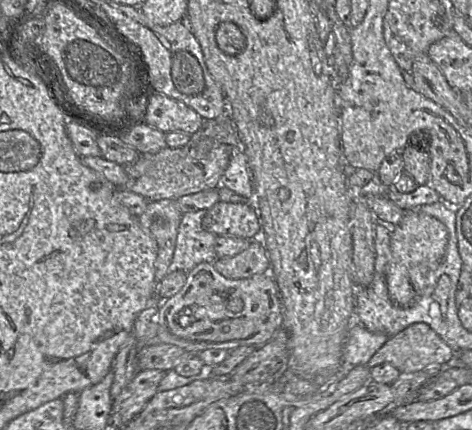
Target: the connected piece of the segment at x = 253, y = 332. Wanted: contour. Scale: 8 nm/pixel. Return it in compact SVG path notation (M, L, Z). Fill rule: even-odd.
M202 262L187 272L182 289L174 296L161 300L158 306L158 331L152 344L166 343L178 346L187 353L198 354L208 349L233 350L241 346L260 347L272 339L281 327L282 304L279 290L270 273L248 278L229 279L220 274L213 263Z

